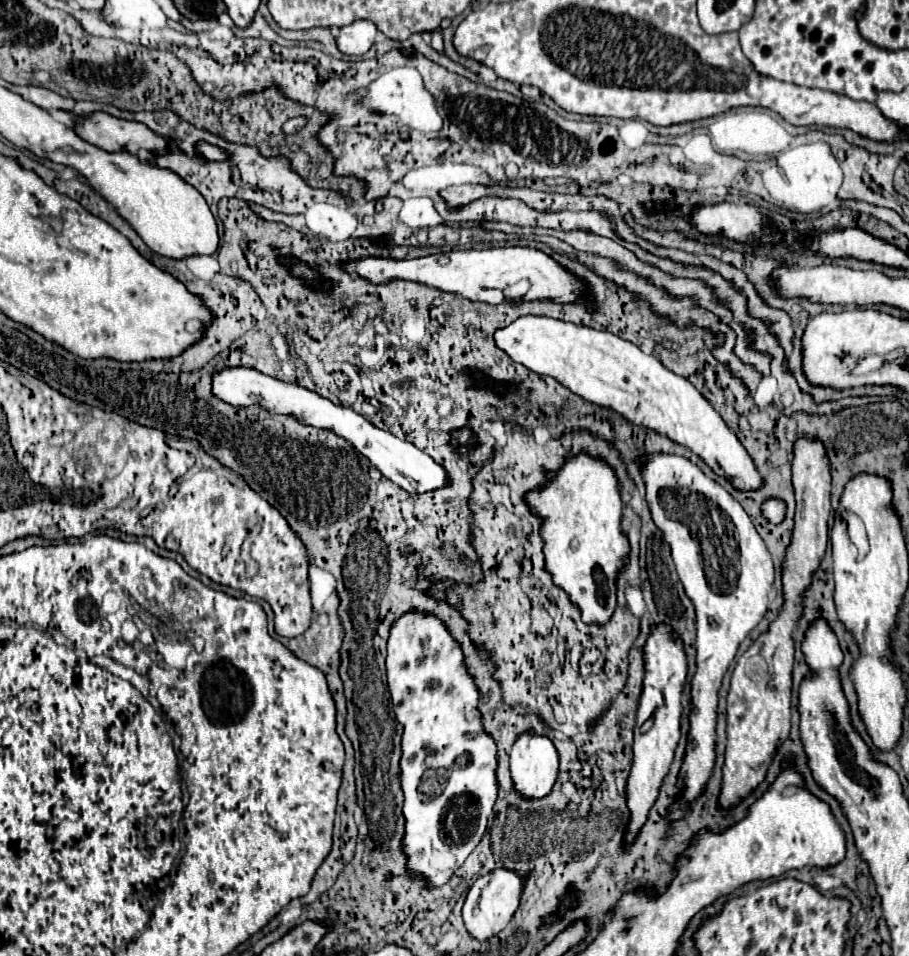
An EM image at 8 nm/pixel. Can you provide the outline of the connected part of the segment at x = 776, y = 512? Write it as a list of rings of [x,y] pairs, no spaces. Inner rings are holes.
[[[767,500],[767,502],[761,506],[761,510],[763,510],[765,518],[767,518],[769,522],[775,522],[775,524],[781,522],[783,516],[785,516],[785,504],[779,502],[779,500]]]

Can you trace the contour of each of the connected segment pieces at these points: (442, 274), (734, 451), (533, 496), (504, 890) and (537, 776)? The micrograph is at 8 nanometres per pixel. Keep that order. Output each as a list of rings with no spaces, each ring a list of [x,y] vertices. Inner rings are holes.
[[[489,248],[489,250],[453,250],[435,256],[423,256],[413,260],[395,258],[357,258],[341,262],[341,268],[349,274],[359,274],[371,284],[387,284],[391,280],[409,280],[439,288],[443,292],[459,294],[467,300],[479,300],[489,304],[505,302],[505,286],[519,280],[529,280],[531,288],[525,294],[527,300],[555,300],[571,302],[581,296],[581,282],[563,270],[553,258],[535,248]]]
[[[519,316],[515,322],[511,322],[505,328],[497,328],[493,334],[495,346],[501,348],[513,362],[527,366],[531,372],[537,372],[541,376],[555,378],[561,386],[571,390],[573,394],[581,396],[587,402],[593,402],[601,408],[613,410],[621,414],[627,422],[635,426],[649,428],[661,436],[667,436],[669,440],[685,446],[693,454],[697,454],[717,476],[727,478],[733,488],[737,490],[759,490],[763,486],[763,478],[759,470],[753,464],[753,458],[747,454],[739,438],[729,430],[729,426],[723,422],[723,418],[715,412],[715,408],[709,404],[709,400],[685,378],[673,374],[667,370],[659,358],[653,354],[643,354],[639,346],[611,334],[601,332],[587,326],[577,326],[571,322],[547,318],[547,316]]]
[[[575,456],[569,458],[567,464],[557,472],[547,476],[549,484],[543,490],[529,492],[527,500],[539,516],[543,516],[543,554],[547,560],[547,570],[553,576],[553,582],[561,586],[571,602],[575,602],[581,608],[583,622],[595,622],[595,624],[605,624],[613,610],[615,610],[615,576],[623,564],[627,564],[627,554],[629,554],[629,542],[619,530],[621,522],[621,510],[623,502],[619,496],[617,488],[617,478],[607,464],[601,460],[593,460],[589,456]]]
[[[501,866],[489,874],[489,882],[485,884],[485,888],[471,886],[471,890],[465,898],[465,904],[463,904],[463,920],[465,920],[469,934],[475,936],[477,940],[487,940],[487,938],[499,934],[509,924],[515,910],[519,908],[521,894],[523,894],[523,888],[525,888],[525,882],[529,880],[529,876],[531,874],[521,874],[513,868]]]
[[[523,732],[511,748],[511,778],[517,792],[539,798],[551,792],[559,768],[557,748],[543,734]]]

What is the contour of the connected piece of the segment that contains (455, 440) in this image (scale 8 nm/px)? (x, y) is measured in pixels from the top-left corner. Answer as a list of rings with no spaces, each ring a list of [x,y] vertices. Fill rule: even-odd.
[[[465,426],[465,428],[451,430],[451,432],[449,432],[449,436],[451,436],[449,444],[455,448],[455,452],[457,452],[457,454],[463,454],[463,456],[467,456],[471,450],[475,450],[475,448],[479,446],[479,442],[477,442],[477,436],[475,436],[475,432],[471,430],[471,426]]]

